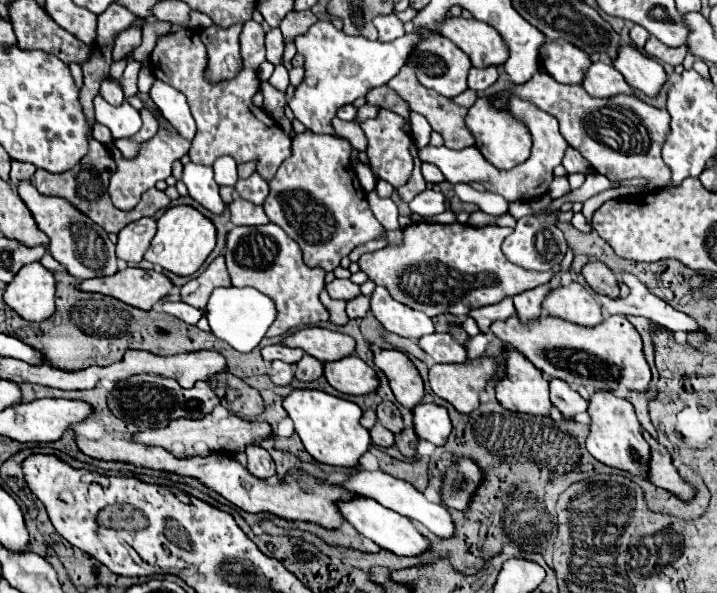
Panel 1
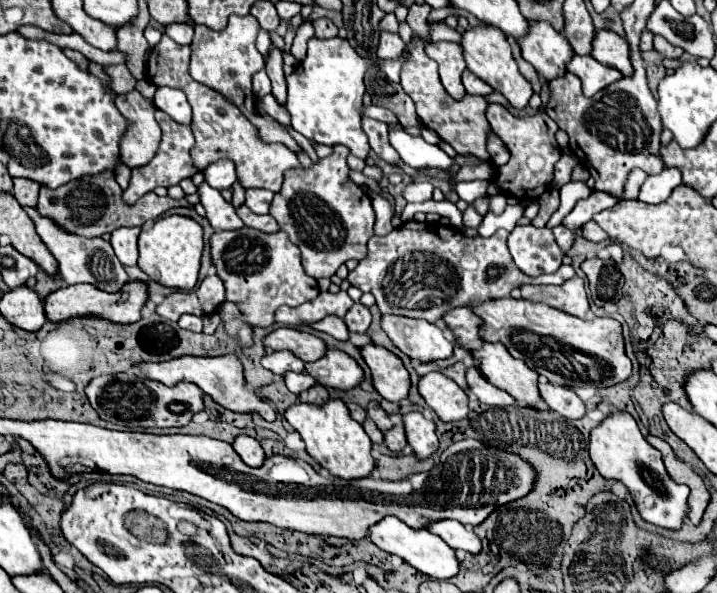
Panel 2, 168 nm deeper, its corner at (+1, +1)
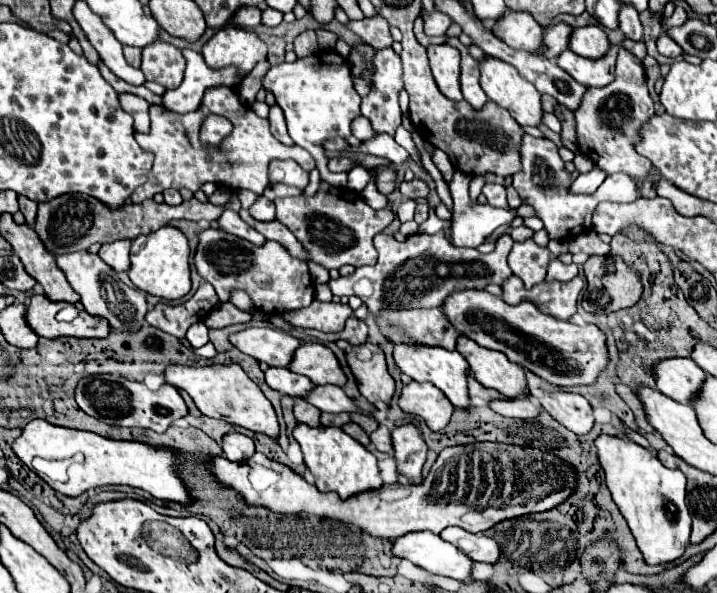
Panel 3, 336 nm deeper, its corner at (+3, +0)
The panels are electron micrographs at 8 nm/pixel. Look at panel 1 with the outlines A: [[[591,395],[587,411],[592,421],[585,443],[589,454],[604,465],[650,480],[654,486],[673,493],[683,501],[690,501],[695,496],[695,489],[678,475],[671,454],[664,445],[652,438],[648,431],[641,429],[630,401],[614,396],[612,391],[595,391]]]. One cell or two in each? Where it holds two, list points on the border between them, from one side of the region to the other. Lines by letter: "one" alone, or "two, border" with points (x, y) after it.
A: two, border (641, 429), (643, 439), (649, 446), (650, 451), (647, 461), (647, 478)

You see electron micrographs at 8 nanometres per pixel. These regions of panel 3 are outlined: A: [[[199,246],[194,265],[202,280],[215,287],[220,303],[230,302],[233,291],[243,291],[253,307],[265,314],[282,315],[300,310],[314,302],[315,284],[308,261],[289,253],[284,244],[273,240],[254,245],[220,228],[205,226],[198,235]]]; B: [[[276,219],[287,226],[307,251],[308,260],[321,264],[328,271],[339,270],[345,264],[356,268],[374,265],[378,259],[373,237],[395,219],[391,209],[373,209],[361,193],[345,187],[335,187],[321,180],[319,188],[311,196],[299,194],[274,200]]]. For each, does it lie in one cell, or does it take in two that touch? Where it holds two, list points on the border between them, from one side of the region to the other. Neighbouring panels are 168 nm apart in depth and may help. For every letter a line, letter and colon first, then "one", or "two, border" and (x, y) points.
A: one
B: one

